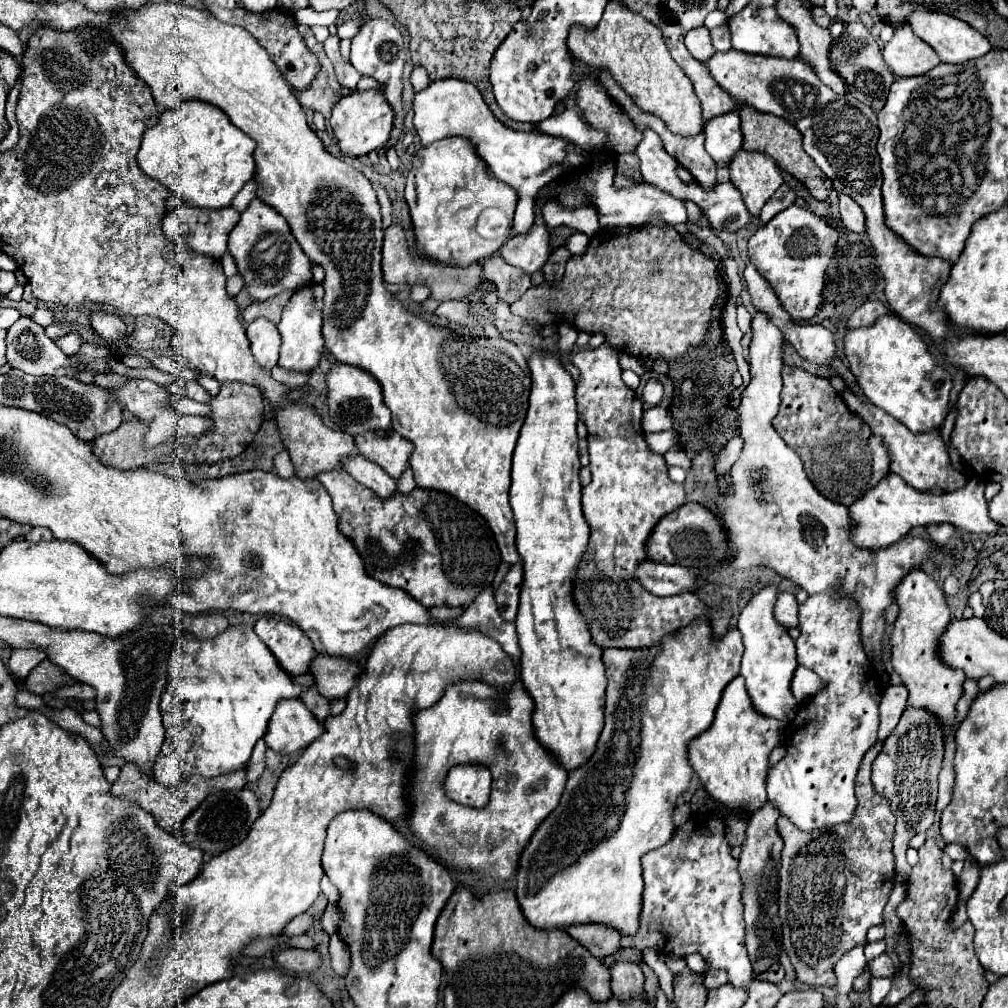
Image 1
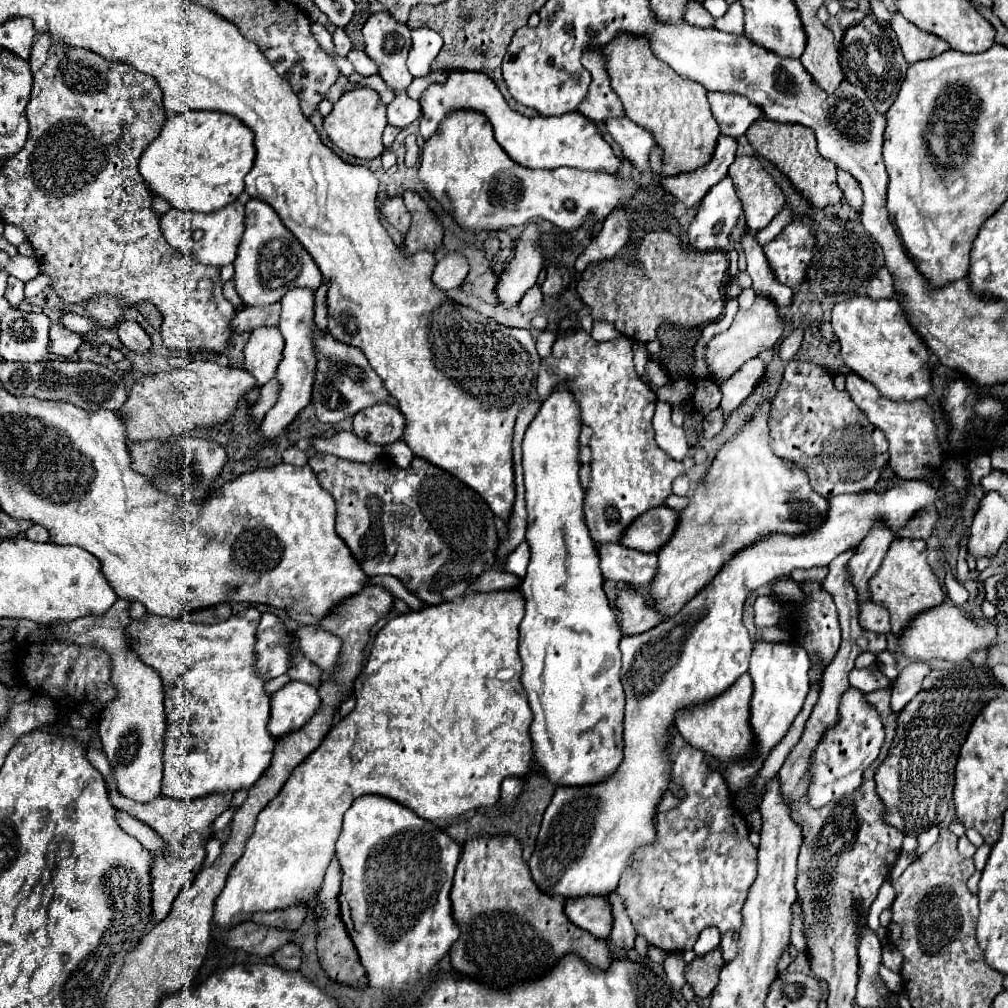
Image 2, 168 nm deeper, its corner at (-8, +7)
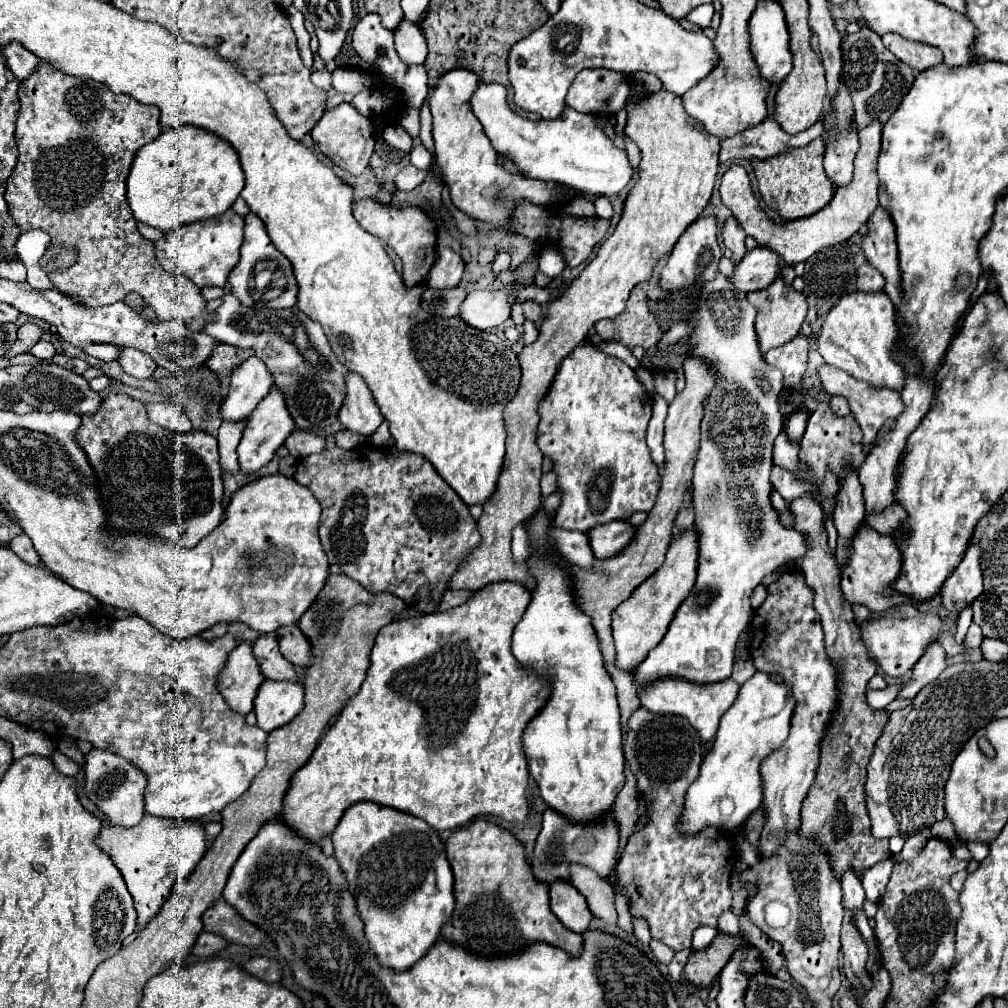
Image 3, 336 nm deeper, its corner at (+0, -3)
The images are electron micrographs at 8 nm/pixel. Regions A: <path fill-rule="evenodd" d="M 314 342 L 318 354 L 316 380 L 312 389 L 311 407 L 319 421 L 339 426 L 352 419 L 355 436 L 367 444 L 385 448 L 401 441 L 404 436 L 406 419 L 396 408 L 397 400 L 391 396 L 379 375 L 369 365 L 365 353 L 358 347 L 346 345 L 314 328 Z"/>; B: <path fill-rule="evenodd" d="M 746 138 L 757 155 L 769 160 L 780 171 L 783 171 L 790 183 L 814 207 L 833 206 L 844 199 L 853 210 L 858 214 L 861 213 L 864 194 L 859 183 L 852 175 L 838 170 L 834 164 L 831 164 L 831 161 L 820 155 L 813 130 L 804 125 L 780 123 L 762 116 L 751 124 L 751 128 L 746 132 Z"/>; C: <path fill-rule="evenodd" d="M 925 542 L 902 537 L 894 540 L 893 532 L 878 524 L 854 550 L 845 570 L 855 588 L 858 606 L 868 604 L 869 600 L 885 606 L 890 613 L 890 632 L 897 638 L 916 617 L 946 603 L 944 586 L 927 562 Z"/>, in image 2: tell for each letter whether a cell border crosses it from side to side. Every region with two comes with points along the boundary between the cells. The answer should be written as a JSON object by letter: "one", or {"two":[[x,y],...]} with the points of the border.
{"A":{"two":[[395,407],[385,403],[373,404],[363,408],[351,418]]},"B":{"two":[[838,170],[836,172],[836,183],[840,188],[843,198]]},"C":{"two":[[893,539],[877,571],[869,579],[867,585],[871,599]]}}

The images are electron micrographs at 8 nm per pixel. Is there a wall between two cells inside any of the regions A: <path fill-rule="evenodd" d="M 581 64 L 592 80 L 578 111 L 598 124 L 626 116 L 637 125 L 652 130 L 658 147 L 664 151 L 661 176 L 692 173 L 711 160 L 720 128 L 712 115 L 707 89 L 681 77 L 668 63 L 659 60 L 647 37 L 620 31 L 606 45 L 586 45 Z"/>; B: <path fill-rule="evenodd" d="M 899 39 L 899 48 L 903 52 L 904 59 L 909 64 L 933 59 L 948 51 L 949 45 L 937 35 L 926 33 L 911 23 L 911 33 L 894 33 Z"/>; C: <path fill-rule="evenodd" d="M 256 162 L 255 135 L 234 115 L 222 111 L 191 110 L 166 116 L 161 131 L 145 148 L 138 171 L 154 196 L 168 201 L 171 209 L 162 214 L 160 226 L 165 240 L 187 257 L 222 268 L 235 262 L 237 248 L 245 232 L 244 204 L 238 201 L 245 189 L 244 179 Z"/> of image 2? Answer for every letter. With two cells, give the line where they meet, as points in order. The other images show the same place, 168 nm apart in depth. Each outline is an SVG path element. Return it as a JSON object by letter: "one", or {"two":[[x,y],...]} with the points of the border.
{"A":{"two":[[584,52],[595,50],[602,57],[609,77],[609,84],[618,94],[625,115]]},"B":"one","C":{"two":[[237,201],[234,200],[212,212],[172,208]]}}

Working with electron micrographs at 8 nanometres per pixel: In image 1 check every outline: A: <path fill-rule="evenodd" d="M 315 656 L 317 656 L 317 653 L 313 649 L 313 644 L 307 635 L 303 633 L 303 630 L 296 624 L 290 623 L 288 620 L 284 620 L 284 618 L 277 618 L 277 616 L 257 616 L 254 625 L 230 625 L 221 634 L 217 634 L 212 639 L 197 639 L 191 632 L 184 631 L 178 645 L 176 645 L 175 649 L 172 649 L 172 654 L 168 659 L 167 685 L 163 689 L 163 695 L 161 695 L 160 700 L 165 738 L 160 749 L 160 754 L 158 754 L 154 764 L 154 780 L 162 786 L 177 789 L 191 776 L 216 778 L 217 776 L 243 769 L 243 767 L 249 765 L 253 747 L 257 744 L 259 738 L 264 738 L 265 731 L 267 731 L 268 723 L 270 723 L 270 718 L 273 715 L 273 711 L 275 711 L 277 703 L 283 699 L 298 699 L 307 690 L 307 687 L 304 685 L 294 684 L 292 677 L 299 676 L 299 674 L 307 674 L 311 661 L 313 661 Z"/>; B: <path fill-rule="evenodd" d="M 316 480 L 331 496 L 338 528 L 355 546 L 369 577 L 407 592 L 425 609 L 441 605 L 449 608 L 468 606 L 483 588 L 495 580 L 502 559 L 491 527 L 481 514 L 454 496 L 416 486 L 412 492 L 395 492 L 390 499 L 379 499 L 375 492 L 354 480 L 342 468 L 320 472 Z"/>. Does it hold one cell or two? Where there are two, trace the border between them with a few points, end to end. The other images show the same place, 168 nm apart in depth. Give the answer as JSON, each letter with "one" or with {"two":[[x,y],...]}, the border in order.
{"A":{"two":[[254,625],[254,632],[270,651],[276,662],[292,676]]},"B":"one"}

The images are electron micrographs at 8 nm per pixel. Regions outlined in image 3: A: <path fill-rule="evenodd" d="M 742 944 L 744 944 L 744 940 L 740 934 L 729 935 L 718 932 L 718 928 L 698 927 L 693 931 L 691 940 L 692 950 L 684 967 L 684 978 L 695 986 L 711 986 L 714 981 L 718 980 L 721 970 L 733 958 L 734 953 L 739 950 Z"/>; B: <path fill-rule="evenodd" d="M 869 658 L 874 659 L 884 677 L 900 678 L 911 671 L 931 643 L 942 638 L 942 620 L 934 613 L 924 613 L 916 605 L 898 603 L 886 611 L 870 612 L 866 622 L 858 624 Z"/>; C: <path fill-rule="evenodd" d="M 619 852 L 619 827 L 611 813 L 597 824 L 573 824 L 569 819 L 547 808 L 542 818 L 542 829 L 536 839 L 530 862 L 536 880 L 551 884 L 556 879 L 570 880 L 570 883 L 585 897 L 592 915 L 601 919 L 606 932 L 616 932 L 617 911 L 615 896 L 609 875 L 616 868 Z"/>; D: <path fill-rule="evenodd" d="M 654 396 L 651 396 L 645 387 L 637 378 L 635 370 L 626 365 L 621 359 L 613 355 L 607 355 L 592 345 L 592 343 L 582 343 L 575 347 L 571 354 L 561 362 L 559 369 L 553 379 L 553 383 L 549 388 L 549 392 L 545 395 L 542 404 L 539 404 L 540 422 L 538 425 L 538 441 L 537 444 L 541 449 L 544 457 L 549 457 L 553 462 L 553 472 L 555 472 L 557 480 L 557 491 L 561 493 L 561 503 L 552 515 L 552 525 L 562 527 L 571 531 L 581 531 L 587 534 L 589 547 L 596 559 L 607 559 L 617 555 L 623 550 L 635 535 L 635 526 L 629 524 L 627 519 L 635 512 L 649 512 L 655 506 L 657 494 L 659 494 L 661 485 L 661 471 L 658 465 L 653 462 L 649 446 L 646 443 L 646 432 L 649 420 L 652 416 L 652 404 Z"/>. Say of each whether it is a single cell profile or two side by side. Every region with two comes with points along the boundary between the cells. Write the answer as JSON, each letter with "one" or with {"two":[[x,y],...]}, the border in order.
{"A":{"two":[[718,932],[704,948],[692,950]]},"B":"one","C":{"two":[[608,878],[601,876],[589,866],[573,863],[569,867],[570,879]]},"D":{"two":[[626,520],[618,518],[602,522],[593,526],[587,533]]}}

